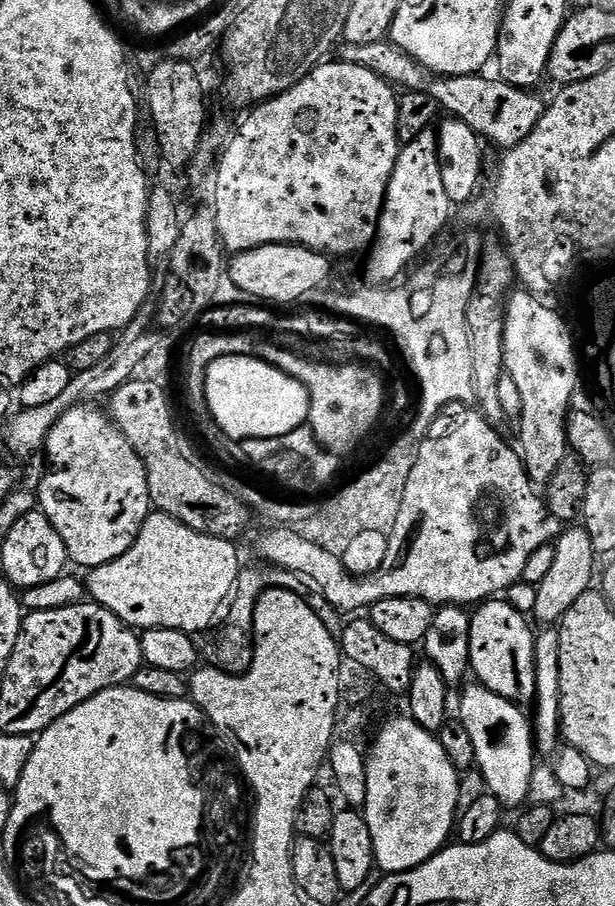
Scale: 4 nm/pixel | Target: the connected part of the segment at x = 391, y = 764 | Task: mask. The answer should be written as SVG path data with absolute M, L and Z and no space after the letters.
M411 718L392 720L376 736L372 749L366 752L366 800L362 809L366 826L370 826L370 838L374 838L376 868L381 873L408 872L425 864L441 848L449 843L448 835L454 832L458 819L456 807L461 773L456 772L450 758L442 748L437 737L427 732Z

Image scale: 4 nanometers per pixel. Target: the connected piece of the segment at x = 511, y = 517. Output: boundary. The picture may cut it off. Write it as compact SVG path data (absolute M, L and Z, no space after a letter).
M479 411L466 412L464 420L458 421L445 436L433 435L417 447L414 470L410 470L406 494L402 494L402 510L398 510L398 518L388 533L386 558L378 570L369 576L351 576L344 569L341 557L330 554L330 550L322 550L322 546L314 546L314 542L306 542L292 526L268 526L256 540L259 559L300 576L341 614L363 613L373 604L382 602L382 598L409 596L422 598L433 606L476 606L507 593L510 586L523 581L530 554L534 554L538 546L552 544L562 531L562 523L552 516L541 493L540 496L536 493L539 491L524 469L517 449L508 446Z

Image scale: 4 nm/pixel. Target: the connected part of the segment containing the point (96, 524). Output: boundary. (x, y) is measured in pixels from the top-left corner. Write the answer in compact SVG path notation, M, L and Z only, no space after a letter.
M85 402L66 410L62 418L50 430L46 445L48 473L38 489L38 508L52 523L62 538L73 565L81 564L84 570L91 570L126 554L138 538L150 511L148 475L144 463L138 458L134 446L126 442L122 430L103 407Z

